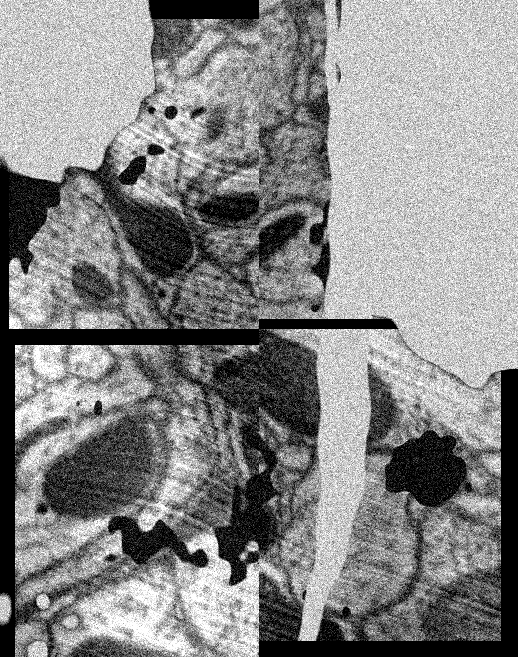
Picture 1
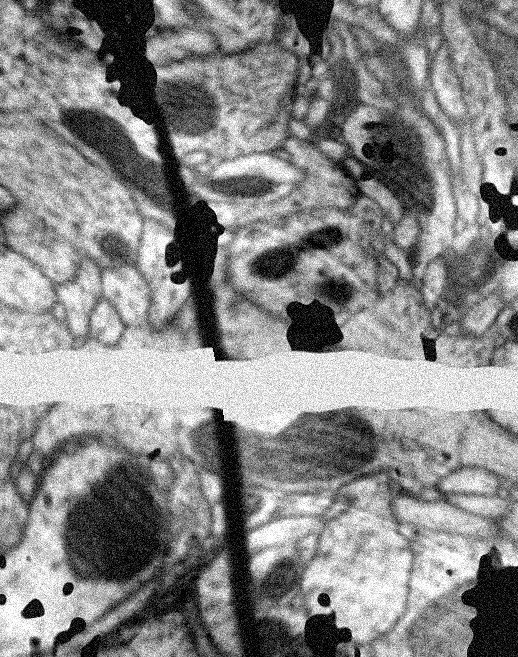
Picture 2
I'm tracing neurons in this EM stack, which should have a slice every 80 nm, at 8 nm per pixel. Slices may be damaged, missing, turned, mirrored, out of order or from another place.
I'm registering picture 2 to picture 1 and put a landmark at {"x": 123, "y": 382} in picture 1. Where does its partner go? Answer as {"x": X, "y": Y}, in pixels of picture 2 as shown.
{"x": 123, "y": 419}

